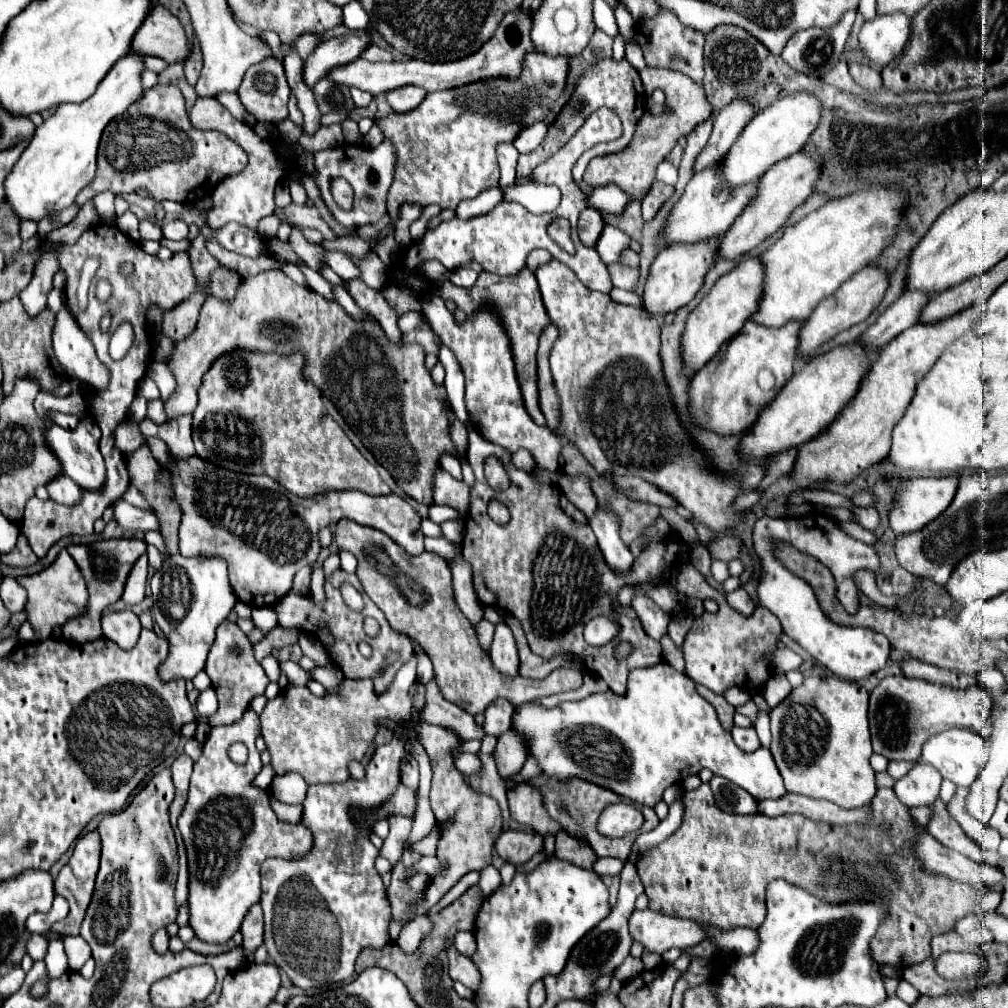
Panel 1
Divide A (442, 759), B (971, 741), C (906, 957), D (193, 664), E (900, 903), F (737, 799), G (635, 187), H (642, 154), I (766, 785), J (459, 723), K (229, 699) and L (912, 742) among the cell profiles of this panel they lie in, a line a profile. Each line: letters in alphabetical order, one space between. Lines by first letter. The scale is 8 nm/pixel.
A
B
C E
D
F
G H
I
J
K
L

